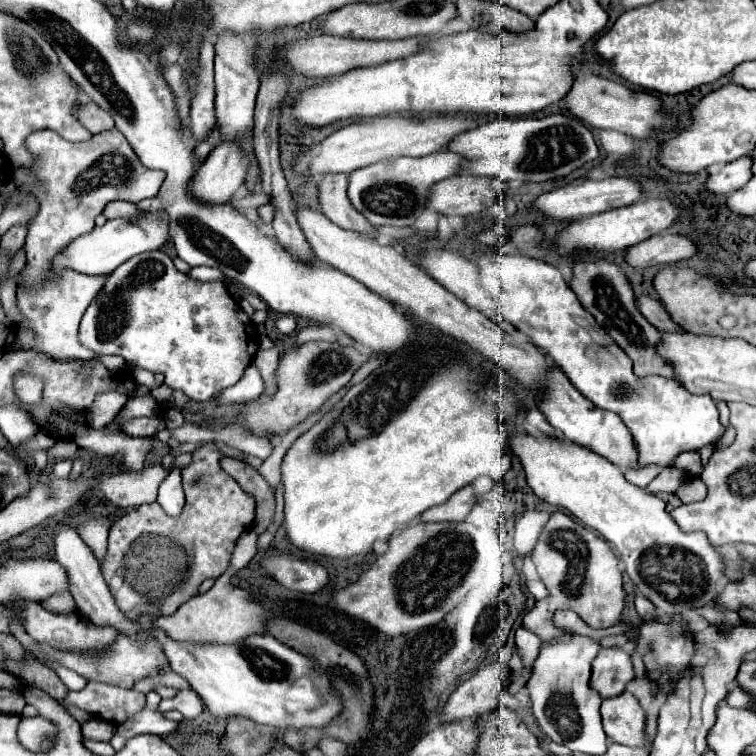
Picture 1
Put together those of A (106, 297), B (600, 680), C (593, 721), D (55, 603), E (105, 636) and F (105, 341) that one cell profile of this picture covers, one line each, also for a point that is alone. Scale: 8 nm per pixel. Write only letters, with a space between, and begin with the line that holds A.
A F
B
C
D
E

